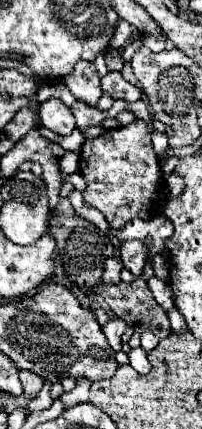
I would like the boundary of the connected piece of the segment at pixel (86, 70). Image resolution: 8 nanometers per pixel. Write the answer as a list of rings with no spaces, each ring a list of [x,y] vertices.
[[[79,61],[75,69],[65,77],[65,85],[77,101],[83,101],[87,105],[97,105],[97,101],[101,99],[99,75],[95,65],[89,61]]]

